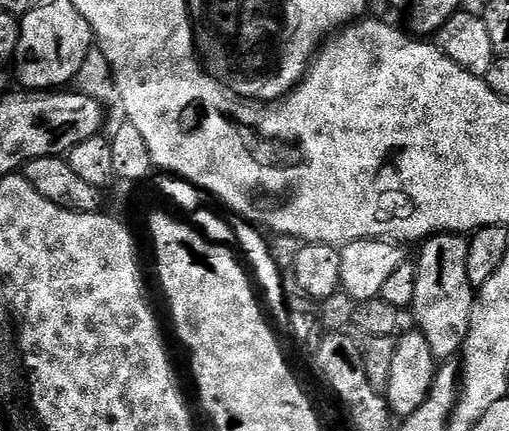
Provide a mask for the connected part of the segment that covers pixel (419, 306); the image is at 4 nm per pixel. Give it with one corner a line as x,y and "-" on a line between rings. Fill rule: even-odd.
433,235
423,240
420,259
416,263
414,301
410,314
416,318
415,330
426,337
430,353
437,361
452,361
463,352
466,333
470,329
470,313
474,289
466,277
468,239
459,235

